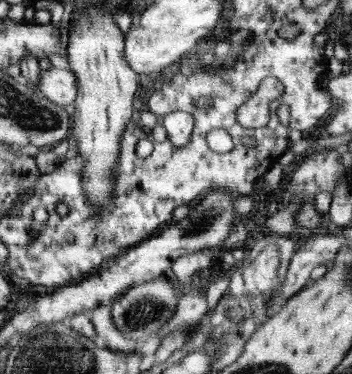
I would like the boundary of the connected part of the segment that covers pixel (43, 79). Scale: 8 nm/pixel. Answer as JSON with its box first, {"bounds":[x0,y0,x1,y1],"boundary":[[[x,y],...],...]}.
{"bounds":[38,47,78,107],"boundary":[[[66,47],[62,54],[52,54],[49,57],[50,67],[38,78],[40,94],[58,106],[66,107],[75,104],[78,93],[78,79],[74,71],[70,71],[66,61]]]}

